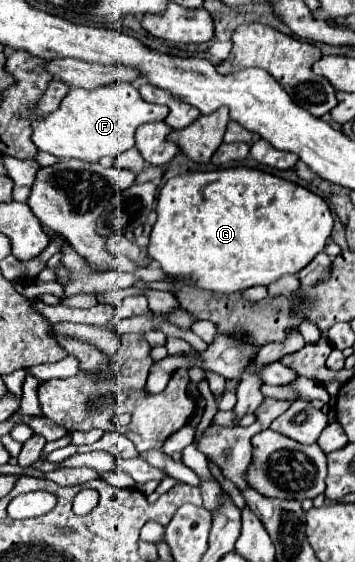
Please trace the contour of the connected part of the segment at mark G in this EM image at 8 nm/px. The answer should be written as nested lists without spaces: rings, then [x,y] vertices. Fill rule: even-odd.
[[[246,166],[186,172],[170,178],[160,190],[156,214],[148,256],[156,260],[166,274],[174,278],[192,278],[200,288],[218,294],[234,294],[260,284],[268,286],[284,274],[300,272],[324,250],[332,232],[332,214],[320,196],[294,182]]]

